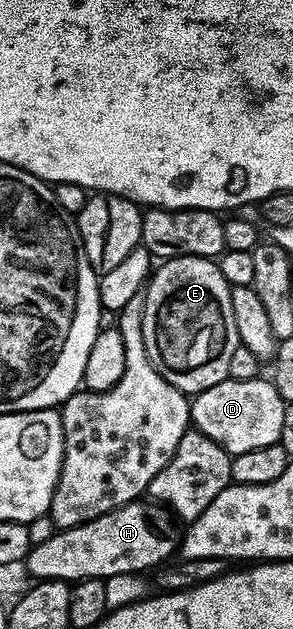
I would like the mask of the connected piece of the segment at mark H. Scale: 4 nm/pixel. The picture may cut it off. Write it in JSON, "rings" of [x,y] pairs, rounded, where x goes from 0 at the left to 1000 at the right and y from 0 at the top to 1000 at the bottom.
{"rings":[[[522,795],[437,798],[365,817],[328,820],[311,830],[229,843],[188,841],[150,865],[102,870],[82,901],[106,913],[106,921],[160,919],[242,928],[283,925],[294,919],[379,922],[413,913],[471,913],[509,900],[539,903],[590,889],[580,886],[614,868],[614,843],[594,838],[590,828],[584,812]]]}

